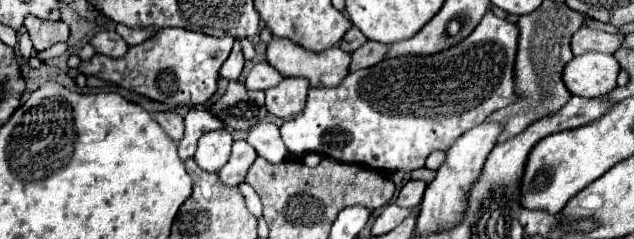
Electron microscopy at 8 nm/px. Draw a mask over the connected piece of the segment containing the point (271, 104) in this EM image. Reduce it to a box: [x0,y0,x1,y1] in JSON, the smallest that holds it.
[266,78,310,118]

